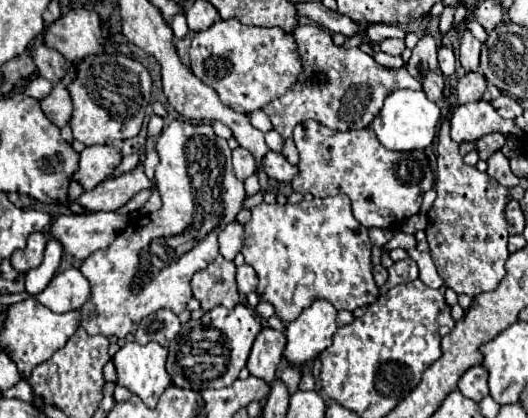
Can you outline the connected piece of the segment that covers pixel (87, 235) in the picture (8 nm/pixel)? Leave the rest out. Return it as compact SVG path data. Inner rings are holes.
M83 213L83 215L57 215L49 223L51 239L59 241L67 255L87 259L91 253L105 249L127 227L129 217L117 213Z

